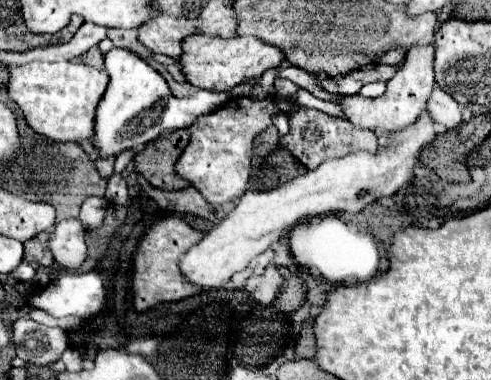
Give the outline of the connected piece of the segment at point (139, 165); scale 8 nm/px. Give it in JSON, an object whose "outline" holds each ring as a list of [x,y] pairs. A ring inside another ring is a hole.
{"outline":[[[187,129],[173,131],[173,133],[165,135],[165,137],[159,137],[159,139],[147,143],[145,149],[135,155],[135,171],[141,173],[157,189],[167,189],[169,191],[169,189],[185,189],[185,187],[189,187],[189,183],[175,173],[175,163],[181,157],[187,143],[189,143],[189,131]]]}

